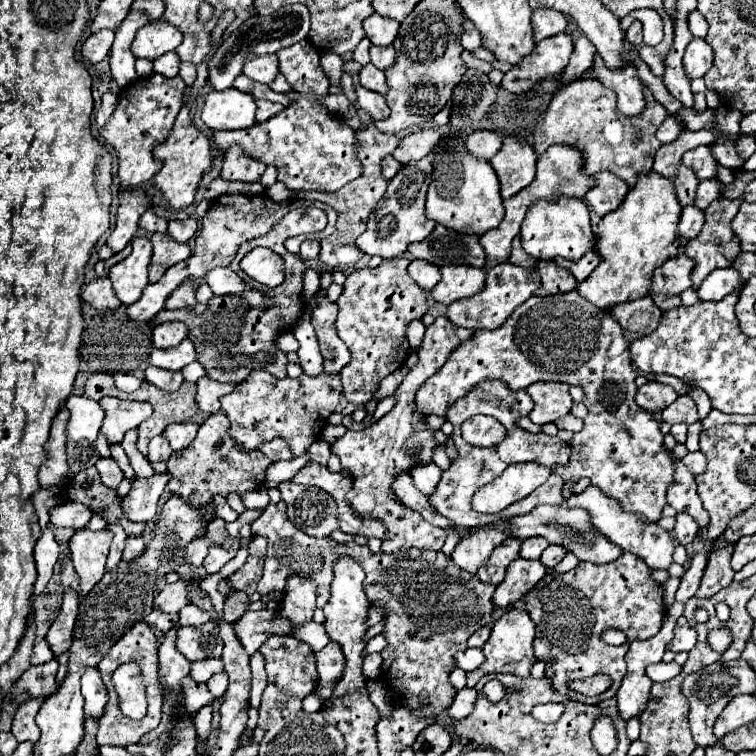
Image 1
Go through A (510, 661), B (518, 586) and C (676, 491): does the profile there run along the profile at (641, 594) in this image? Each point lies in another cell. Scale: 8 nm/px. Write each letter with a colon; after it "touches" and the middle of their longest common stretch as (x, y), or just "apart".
A: touches (535, 633)
B: touches (535, 584)
C: apart

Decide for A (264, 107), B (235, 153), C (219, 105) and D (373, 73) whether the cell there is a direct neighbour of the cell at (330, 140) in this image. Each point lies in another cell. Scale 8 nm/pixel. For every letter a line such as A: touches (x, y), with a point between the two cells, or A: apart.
A: touches (271, 116)
B: touches (246, 153)
C: touches (234, 129)
D: apart

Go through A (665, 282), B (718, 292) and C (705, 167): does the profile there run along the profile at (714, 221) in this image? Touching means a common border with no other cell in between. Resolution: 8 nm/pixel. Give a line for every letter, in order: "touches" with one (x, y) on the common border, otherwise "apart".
A: touches (693, 267)
B: touches (710, 273)
C: apart

